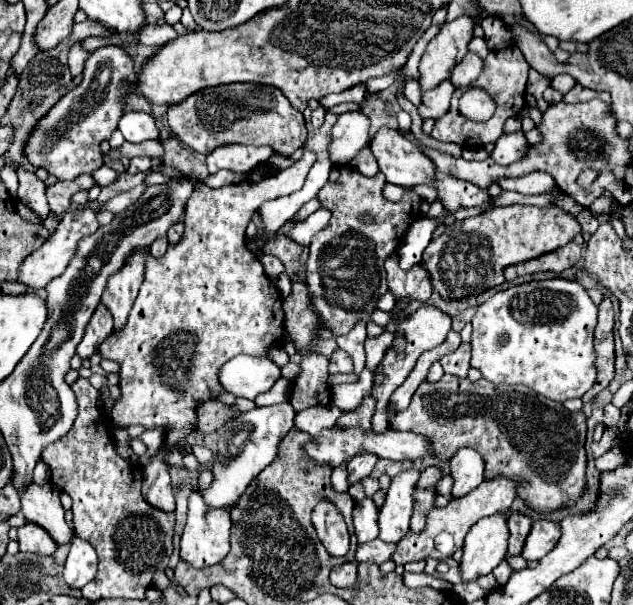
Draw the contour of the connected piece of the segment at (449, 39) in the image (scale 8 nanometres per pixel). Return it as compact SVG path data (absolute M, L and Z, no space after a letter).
M457 17L445 23L441 33L427 45L419 63L421 91L431 91L441 81L451 77L453 67L465 56L469 41L473 39L473 19Z

